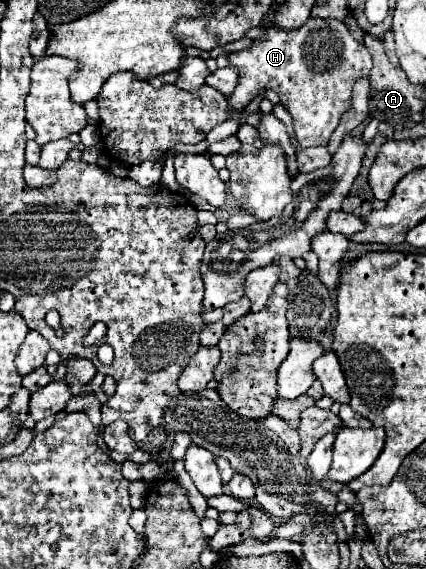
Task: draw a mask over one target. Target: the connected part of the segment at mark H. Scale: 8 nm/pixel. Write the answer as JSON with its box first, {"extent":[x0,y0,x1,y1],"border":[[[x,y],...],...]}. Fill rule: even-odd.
{"extent":[209,17,371,147],"border":[[[309,17],[299,29],[285,31],[263,21],[265,33],[251,47],[229,53],[229,65],[239,71],[239,81],[229,101],[229,117],[213,127],[209,143],[227,139],[237,133],[239,113],[257,97],[257,93],[273,89],[279,93],[281,105],[289,111],[295,125],[299,147],[327,145],[339,119],[351,109],[353,85],[371,71],[371,55],[363,43],[355,41],[347,25],[339,19]]]}

